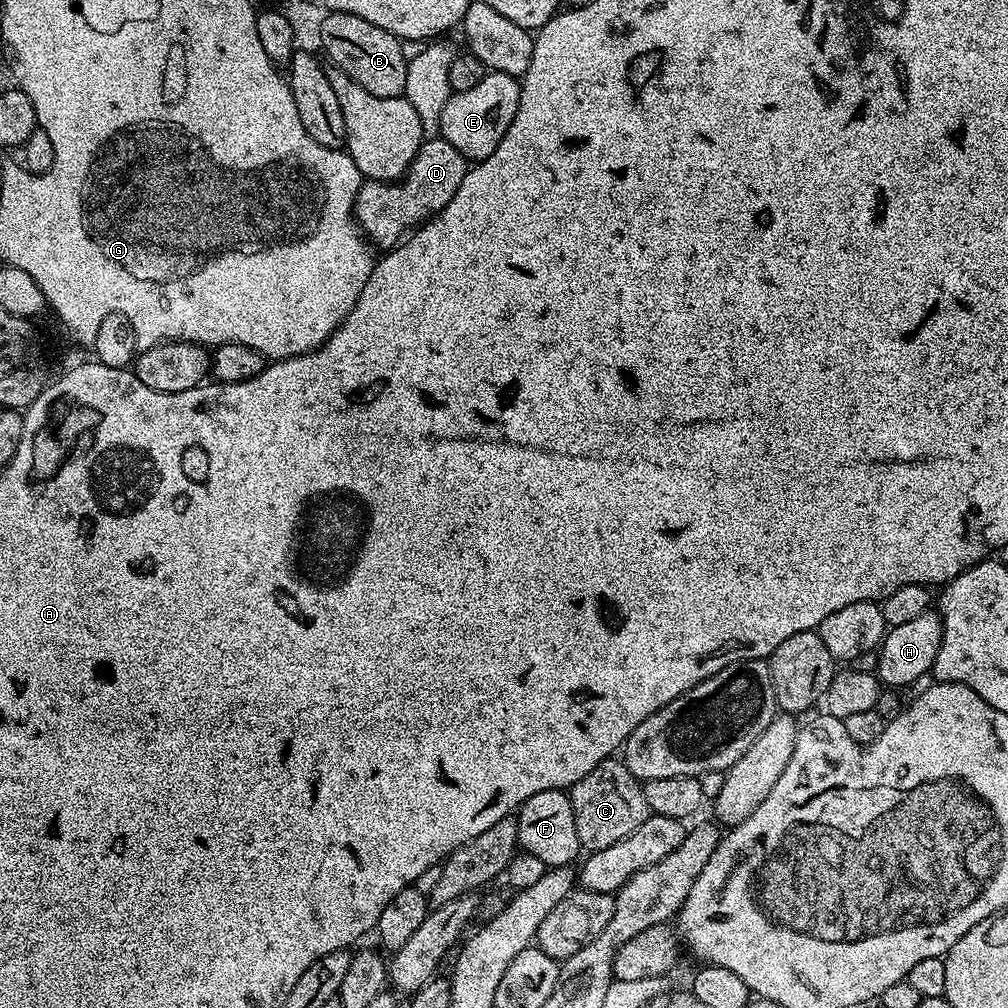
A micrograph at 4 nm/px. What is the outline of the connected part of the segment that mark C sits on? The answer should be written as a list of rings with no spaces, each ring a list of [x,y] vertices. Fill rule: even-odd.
[[[609,758],[594,766],[586,778],[582,778],[570,789],[574,826],[578,830],[580,847],[585,853],[606,850],[614,842],[622,842],[649,816],[648,803],[641,781],[630,774],[623,759]]]

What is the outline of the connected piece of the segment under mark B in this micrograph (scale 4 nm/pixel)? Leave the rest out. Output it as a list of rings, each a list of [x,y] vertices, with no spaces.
[[[329,11],[325,16],[328,17],[320,24],[323,55],[328,55],[335,67],[354,78],[362,90],[370,90],[378,98],[403,96],[409,57],[404,54],[405,45],[400,37],[382,30],[382,26],[374,26],[374,22],[366,22],[366,18],[358,18],[358,14]]]

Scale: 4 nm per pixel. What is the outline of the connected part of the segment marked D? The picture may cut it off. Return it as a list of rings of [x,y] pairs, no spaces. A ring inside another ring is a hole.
[[[439,138],[425,139],[408,171],[399,180],[365,179],[361,183],[354,205],[354,219],[360,231],[377,249],[396,247],[405,233],[432,219],[446,207],[458,186],[462,186],[462,178],[469,167],[469,161],[458,154],[450,142]]]

